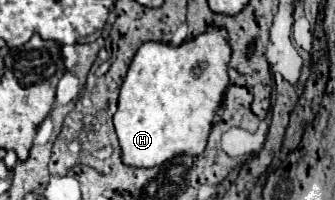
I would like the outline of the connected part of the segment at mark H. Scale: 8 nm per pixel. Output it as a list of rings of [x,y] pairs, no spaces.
[[[214,23],[178,47],[164,41],[146,41],[130,63],[114,115],[122,161],[134,167],[154,167],[176,153],[200,155],[228,85],[228,61],[228,33]]]

